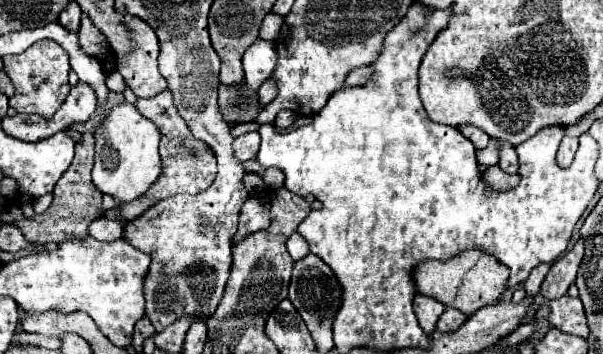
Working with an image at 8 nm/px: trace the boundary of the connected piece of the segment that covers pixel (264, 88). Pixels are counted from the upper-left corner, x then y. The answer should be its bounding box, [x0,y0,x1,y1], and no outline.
[259,77,277,105]

